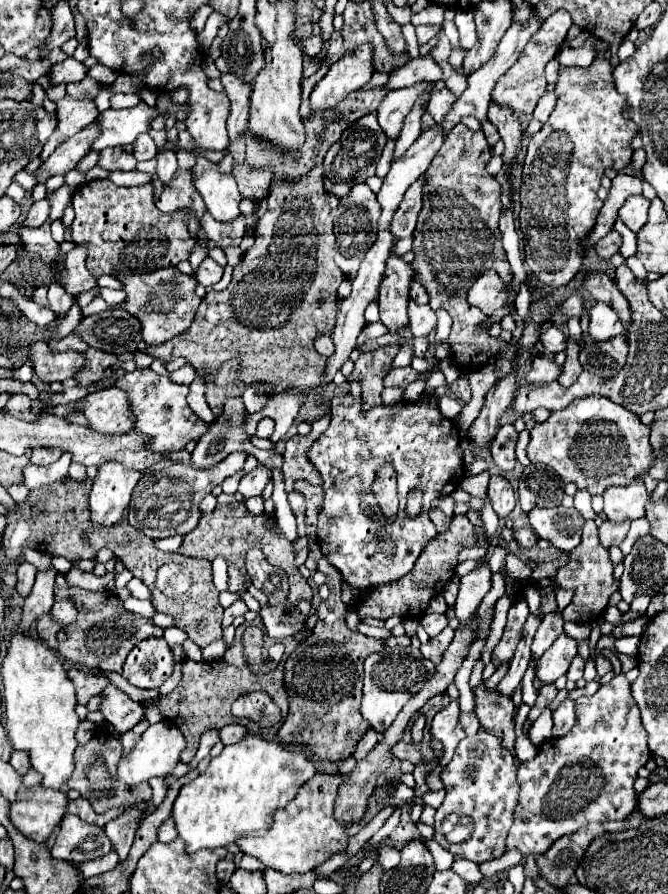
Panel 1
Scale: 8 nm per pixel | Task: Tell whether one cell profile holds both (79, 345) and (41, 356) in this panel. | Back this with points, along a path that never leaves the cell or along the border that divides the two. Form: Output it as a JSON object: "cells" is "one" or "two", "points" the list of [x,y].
{"cells":"two","points":[[48,342],[49,348],[52,352],[55,353],[67,351],[84,353]]}

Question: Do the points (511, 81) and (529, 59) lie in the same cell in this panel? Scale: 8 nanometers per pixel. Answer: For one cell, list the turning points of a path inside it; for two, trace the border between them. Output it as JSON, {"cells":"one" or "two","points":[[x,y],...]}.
{"cells":"one","points":[[523,71]]}

